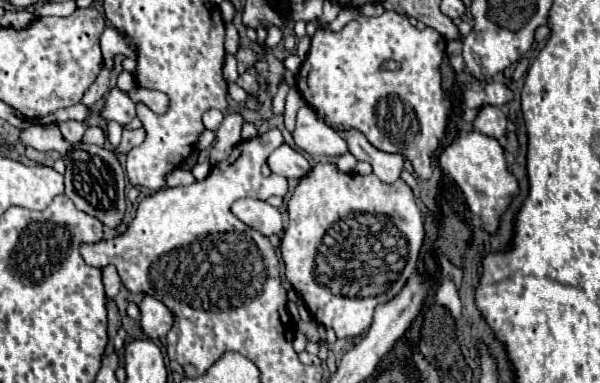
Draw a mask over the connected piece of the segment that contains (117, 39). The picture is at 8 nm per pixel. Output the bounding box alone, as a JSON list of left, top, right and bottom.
[100,26,136,68]

